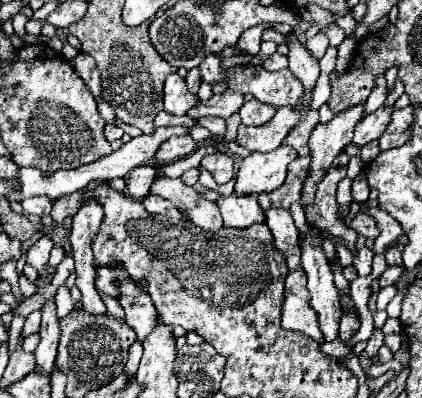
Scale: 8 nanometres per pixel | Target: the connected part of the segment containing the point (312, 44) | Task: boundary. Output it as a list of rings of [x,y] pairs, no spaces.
[[[318,32],[316,36],[312,36],[312,38],[308,38],[308,42],[306,42],[306,48],[320,60],[322,56],[324,56],[324,52],[326,52],[326,48],[328,48],[328,36],[326,34],[322,34],[322,32]]]

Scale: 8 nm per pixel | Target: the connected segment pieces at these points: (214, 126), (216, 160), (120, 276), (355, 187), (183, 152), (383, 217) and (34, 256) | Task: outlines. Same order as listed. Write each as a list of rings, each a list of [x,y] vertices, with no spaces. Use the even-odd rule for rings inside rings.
[[[198,118],[198,124],[208,128],[212,134],[218,134],[218,136],[224,136],[224,132],[226,132],[224,118]]]
[[[216,152],[216,154],[204,156],[202,158],[202,166],[214,176],[216,184],[226,184],[228,180],[234,178],[232,158],[226,152]]]
[[[100,266],[98,276],[96,276],[96,290],[100,294],[110,294],[118,298],[118,282],[128,278],[124,268],[110,268],[110,266]]]
[[[360,174],[360,176],[357,176],[353,180],[351,193],[353,201],[358,204],[362,204],[362,202],[366,202],[366,200],[368,200],[368,196],[370,196],[370,186],[368,186],[368,182],[366,182],[364,174]]]
[[[178,136],[178,138],[168,138],[160,150],[156,152],[156,160],[166,164],[166,162],[174,162],[174,160],[180,160],[188,154],[192,154],[196,150],[196,142],[192,140],[192,136]]]
[[[362,204],[360,212],[366,212],[366,214],[370,214],[376,220],[376,224],[380,228],[380,236],[376,238],[374,252],[382,254],[390,242],[398,240],[398,236],[402,234],[402,226],[386,210],[382,210],[382,208],[368,208],[368,206]]]
[[[44,236],[42,240],[38,240],[30,250],[28,250],[28,256],[26,256],[26,264],[30,264],[30,266],[34,266],[38,272],[44,272],[44,262],[48,260],[48,256],[50,256],[50,250],[52,250],[52,246],[54,246],[54,242],[48,238],[48,236]]]

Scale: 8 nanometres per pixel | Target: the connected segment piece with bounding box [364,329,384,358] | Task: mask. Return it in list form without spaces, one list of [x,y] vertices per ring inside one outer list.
[[[374,329],[372,336],[367,341],[364,352],[372,358],[377,354],[378,349],[384,344],[384,334],[381,330]]]

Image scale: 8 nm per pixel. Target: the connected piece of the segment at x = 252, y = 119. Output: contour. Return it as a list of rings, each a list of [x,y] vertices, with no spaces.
[[[256,100],[246,102],[246,104],[242,106],[242,110],[240,110],[242,124],[246,124],[246,126],[262,126],[262,124],[266,124],[268,120],[272,120],[274,114],[276,114],[276,108],[266,106],[266,104],[262,104],[262,102],[256,102]]]

